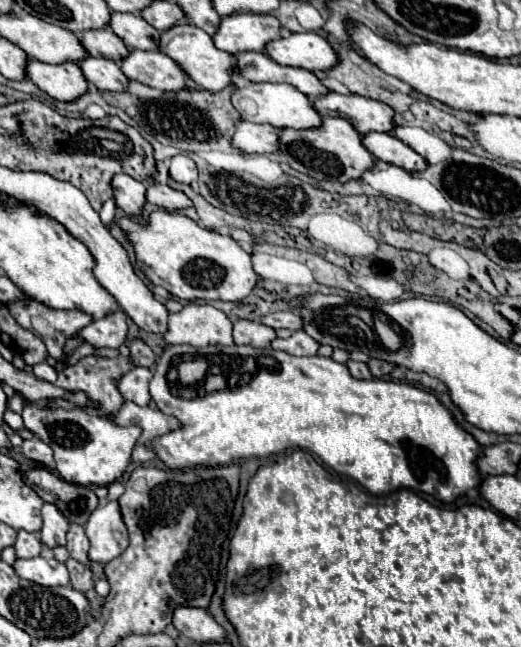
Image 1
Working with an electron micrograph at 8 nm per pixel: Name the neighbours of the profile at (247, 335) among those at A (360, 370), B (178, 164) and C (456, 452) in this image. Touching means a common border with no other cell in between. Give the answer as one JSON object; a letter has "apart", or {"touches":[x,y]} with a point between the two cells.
{"A":"apart","B":"apart","C":{"touches":[252,345]}}

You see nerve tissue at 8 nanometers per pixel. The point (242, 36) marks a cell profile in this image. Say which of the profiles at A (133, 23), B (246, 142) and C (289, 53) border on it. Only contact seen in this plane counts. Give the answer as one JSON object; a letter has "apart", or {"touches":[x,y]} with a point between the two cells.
{"A":"apart","B":"apart","C":{"touches":[270,41]}}

